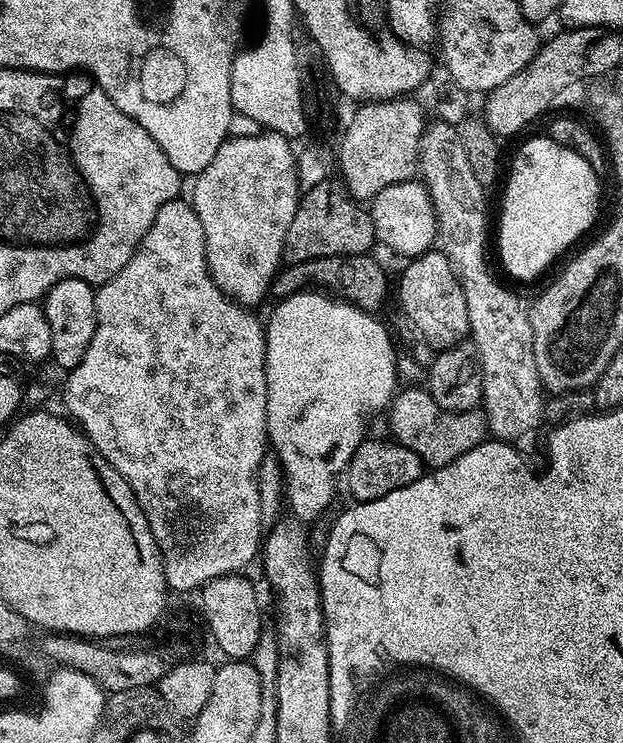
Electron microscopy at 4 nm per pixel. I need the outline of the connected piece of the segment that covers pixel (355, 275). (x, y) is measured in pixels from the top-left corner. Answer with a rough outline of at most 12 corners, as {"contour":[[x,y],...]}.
{"contour":[[368,254],[281,267],[275,299],[314,285],[375,313],[388,292]]}

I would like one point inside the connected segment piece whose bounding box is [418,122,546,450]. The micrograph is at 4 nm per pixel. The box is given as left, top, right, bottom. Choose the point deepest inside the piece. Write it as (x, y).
(501, 329)

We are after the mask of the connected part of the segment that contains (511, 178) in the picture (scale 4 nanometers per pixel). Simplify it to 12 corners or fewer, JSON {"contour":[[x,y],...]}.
{"contour":[[547,134],[516,152],[500,260],[540,276],[600,212],[600,179]]}

